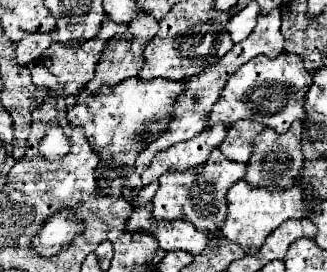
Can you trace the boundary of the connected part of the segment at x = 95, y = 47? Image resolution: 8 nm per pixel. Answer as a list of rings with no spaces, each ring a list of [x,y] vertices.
[[[105,16],[105,20],[101,22],[101,30],[99,36],[85,40],[85,42],[73,42],[73,44],[61,44],[61,42],[53,42],[39,58],[39,62],[59,80],[61,88],[63,88],[63,96],[67,94],[79,94],[83,84],[87,84],[93,78],[95,72],[95,62],[99,62],[103,46],[107,42],[107,38],[113,38],[117,34],[123,34],[123,30],[127,30],[127,26],[119,26],[117,22],[111,22],[111,18]]]

